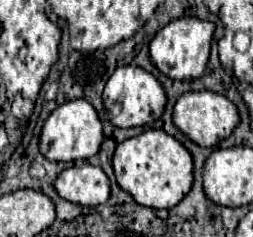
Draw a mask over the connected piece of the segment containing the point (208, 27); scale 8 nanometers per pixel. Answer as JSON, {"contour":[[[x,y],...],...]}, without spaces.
{"contour":[[[184,17],[184,19],[174,19],[166,27],[162,27],[156,37],[150,43],[150,57],[152,63],[172,79],[184,79],[192,81],[198,79],[210,59],[210,45],[212,45],[212,35],[214,35],[214,23],[198,19],[198,17]]]}

